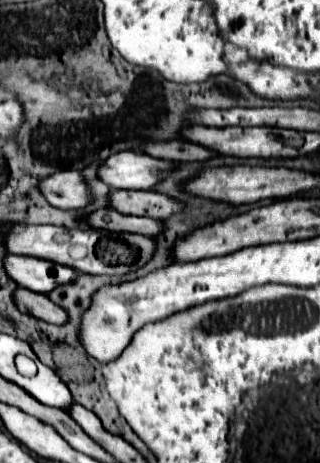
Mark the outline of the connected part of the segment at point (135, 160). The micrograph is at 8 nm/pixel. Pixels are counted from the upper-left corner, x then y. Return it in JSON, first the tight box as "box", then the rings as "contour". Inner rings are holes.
{"box":[97,151,171,189],"contour":[[[121,151],[101,163],[97,177],[113,189],[149,189],[163,179],[167,169],[171,169],[171,165],[161,159],[135,151]]]}

